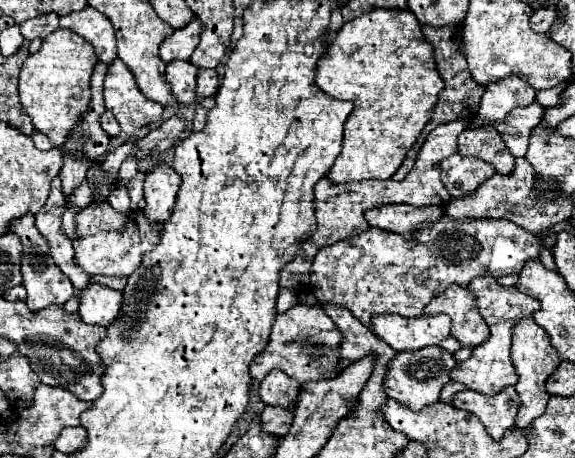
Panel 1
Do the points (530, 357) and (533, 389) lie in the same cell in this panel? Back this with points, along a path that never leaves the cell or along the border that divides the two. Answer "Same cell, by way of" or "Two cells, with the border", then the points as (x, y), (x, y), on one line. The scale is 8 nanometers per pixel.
Same cell, by way of (528, 373)

